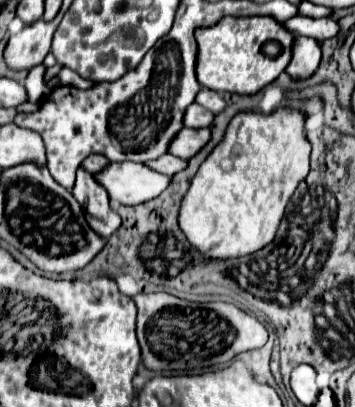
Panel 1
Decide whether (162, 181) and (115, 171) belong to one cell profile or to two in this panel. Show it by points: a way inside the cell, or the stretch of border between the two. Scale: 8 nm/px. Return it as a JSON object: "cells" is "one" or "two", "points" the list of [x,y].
{"cells":"one","points":[[139,178]]}

